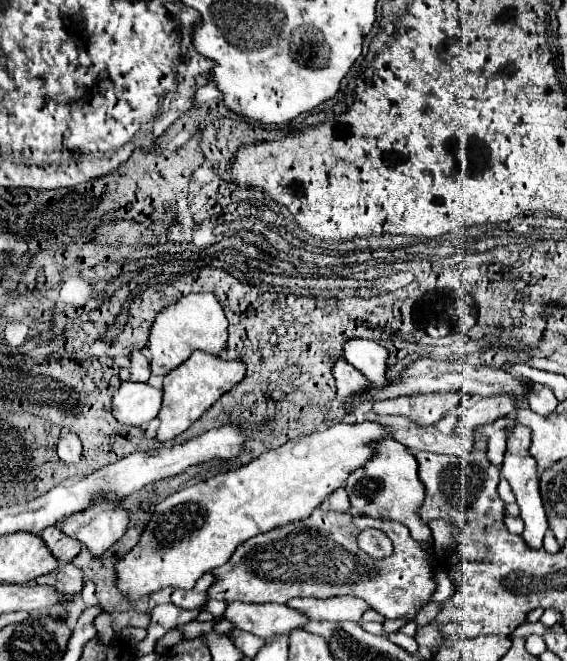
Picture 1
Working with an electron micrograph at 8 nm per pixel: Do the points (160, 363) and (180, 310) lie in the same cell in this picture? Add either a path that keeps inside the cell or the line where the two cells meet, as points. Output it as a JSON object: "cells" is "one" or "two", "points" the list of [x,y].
{"cells":"one","points":[[157,353]]}

